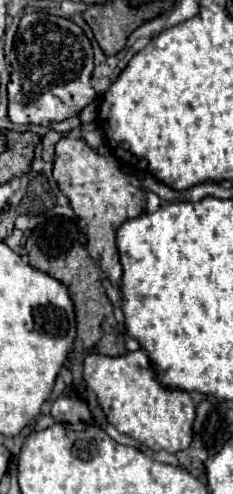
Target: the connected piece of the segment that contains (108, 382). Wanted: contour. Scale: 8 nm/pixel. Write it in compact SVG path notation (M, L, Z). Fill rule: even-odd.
M143 349L135 353L125 353L121 357L93 353L85 359L83 379L87 387L97 395L107 421L119 433L125 433L135 441L147 445L153 453L177 453L191 445L195 403L189 393L179 389L165 389L155 379L151 379L151 363Z

